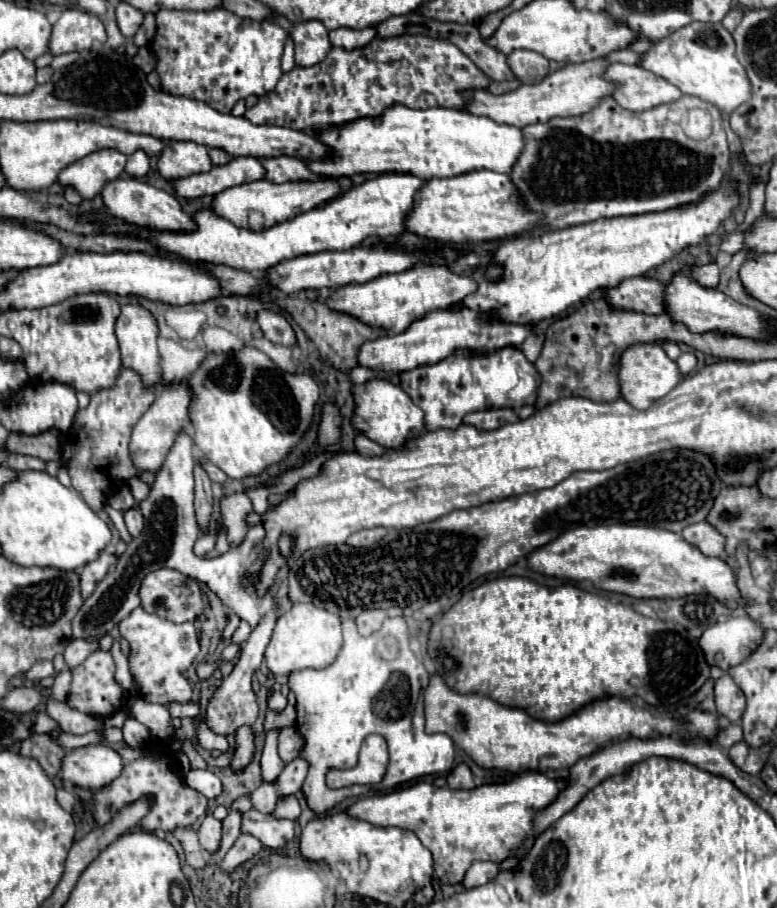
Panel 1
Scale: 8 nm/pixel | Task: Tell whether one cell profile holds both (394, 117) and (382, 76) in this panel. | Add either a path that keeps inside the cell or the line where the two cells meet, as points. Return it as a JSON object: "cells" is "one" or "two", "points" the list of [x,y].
{"cells":"two","points":[[355,122],[355,120],[360,119],[376,119],[376,117],[384,115],[384,111],[387,108],[397,104],[417,110],[433,108]]}

